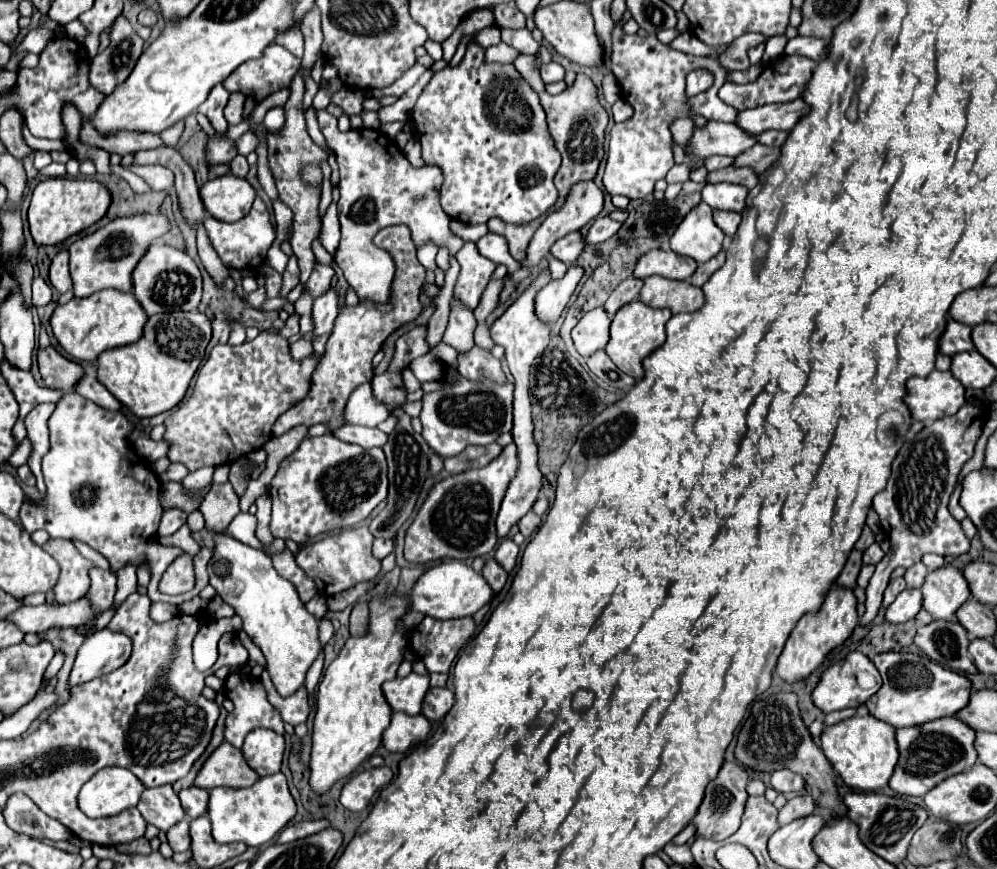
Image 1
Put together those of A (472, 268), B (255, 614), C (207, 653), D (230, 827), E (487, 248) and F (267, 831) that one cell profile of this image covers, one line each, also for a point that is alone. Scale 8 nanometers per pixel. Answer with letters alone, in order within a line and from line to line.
A
B
C
D F
E

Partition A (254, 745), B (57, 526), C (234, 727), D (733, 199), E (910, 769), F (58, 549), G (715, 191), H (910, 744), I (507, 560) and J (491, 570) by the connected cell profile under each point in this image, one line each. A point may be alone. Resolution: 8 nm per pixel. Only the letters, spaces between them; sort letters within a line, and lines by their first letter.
A
B
C
D G
E H
F
I
J

